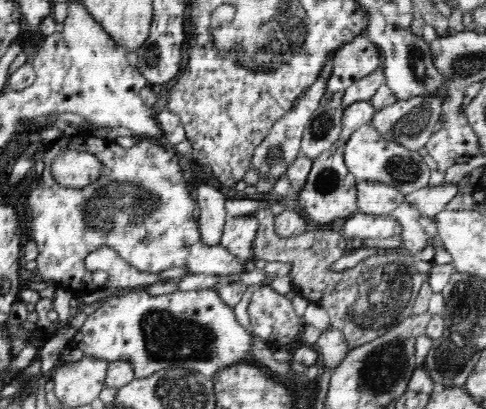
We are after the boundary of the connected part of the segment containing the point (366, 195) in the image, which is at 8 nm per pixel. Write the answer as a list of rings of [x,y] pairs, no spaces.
[[[356,181],[357,207],[359,213],[367,215],[387,215],[397,205],[405,202],[405,194],[398,189],[375,181]]]

